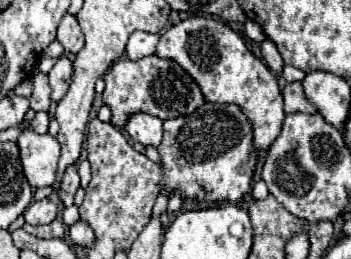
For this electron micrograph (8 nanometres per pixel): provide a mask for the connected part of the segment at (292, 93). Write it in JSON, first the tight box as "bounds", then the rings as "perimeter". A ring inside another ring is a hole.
{"bounds":[282,82,316,114],"perimeter":[[[300,82],[286,84],[282,90],[284,96],[284,112],[294,114],[294,112],[304,112],[304,114],[316,114],[316,106],[306,98],[304,88]]]}

